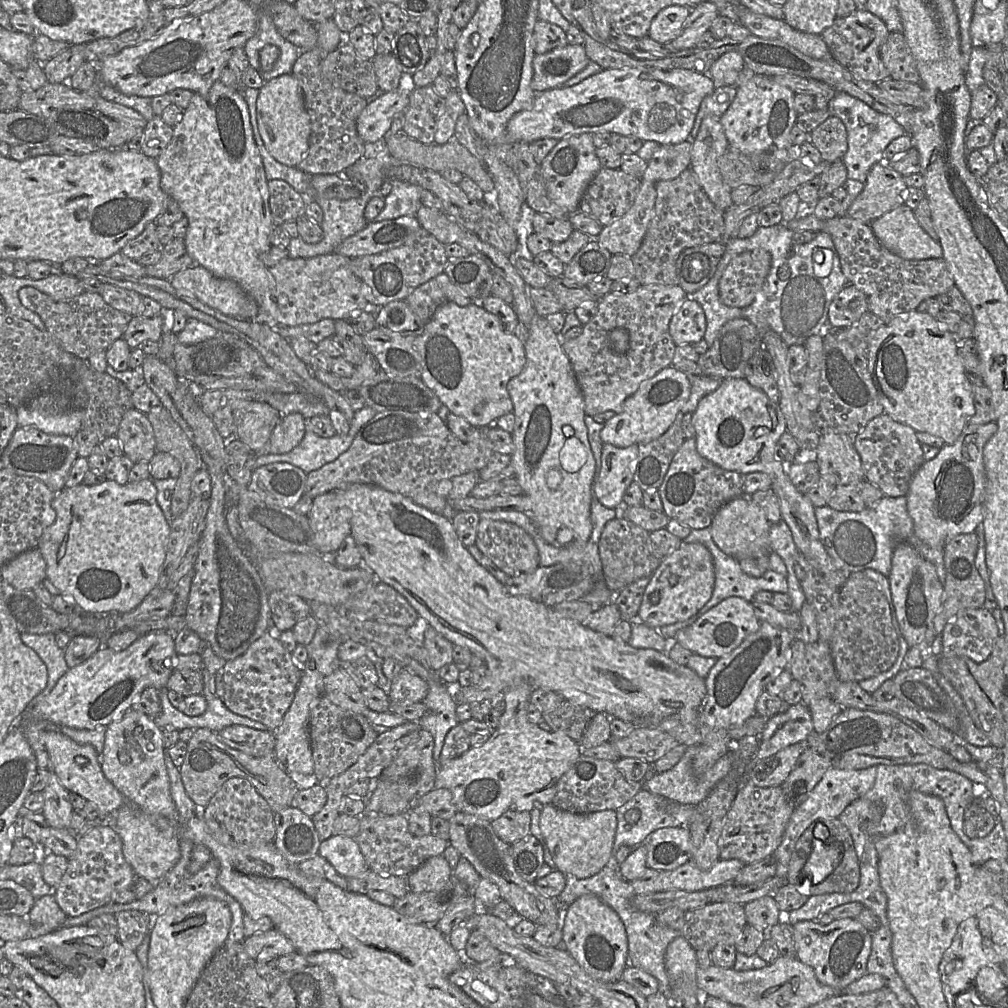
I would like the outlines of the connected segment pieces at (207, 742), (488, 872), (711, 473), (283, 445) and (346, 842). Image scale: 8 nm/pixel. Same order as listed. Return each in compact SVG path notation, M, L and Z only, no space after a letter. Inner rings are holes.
M208 728L194 731L187 742L185 759L179 772L187 795L200 808L206 807L223 783L233 777L247 779L274 813L292 806L299 790L296 782L281 768L275 757L258 757L230 748Z
M458 811L449 820L449 824L449 843L474 866L481 877L493 881L499 887L502 899L517 913L536 925L560 924L560 906L556 899L541 894L533 883L527 882L518 874L512 859L511 845L496 835L490 821Z
M694 438L685 440L674 455L658 488L663 512L691 529L710 527L716 512L729 501L744 495L744 476L725 470L699 455Z
M299 413L283 416L274 428L269 441L254 456L284 454L290 452L302 441L306 431L306 419Z
M332 835L321 841L319 853L344 877L357 877L369 869L359 845L354 838Z

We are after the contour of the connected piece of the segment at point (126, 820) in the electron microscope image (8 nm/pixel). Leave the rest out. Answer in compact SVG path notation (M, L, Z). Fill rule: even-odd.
M130 709L122 719L107 725L103 749L99 756L104 776L124 797L124 803L106 824L120 836L124 858L137 878L155 884L175 866L180 858L180 822L170 793L170 781L164 761L162 729L145 713Z

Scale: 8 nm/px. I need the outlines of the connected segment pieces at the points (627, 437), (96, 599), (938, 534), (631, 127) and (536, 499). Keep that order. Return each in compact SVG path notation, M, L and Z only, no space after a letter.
M672 365L662 369L651 379L641 383L638 390L624 401L622 411L604 423L600 433L602 442L625 448L659 438L673 424L689 399L690 392L691 383L687 374Z
M144 479L137 483L127 483L120 485L111 480L94 485L86 486L80 484L75 487L65 487L62 491L56 494L53 500L53 508L56 512L56 519L50 525L40 538L38 547L47 564L47 577L59 589L60 595L71 599L78 607L86 612L101 613L101 612L130 612L138 607L145 597L158 586L163 566L166 560L167 544L171 532L171 526L165 519L162 509L157 502L157 489L153 483L153 479Z
M997 422L967 424L954 444L942 446L937 456L925 460L914 474L906 495L907 510L916 536L927 545L944 546L956 535L975 533L982 525L986 490L984 448L997 431Z
M638 68L602 69L571 87L559 87L536 94L530 109L514 115L506 129L506 144L532 143L544 138L561 140L584 133L609 132L656 141L659 144L679 144L689 139L702 100L715 90L710 75L691 70L641 70Z
M538 314L534 317L528 326L524 347L526 364L521 373L507 385L515 416L514 431L511 433L514 443L511 457L515 477L532 502L532 514L528 516L533 518L548 543L586 545L593 528L590 510L594 498L596 463L584 421L586 414L583 395L571 362L562 348L561 337L553 331L545 317Z

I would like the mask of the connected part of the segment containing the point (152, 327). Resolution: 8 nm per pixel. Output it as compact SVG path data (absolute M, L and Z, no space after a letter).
M162 314L148 318L132 317L123 334L123 339L133 349L140 348L145 341L159 342L163 334L164 317Z

